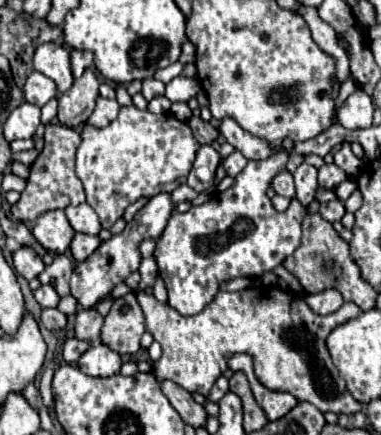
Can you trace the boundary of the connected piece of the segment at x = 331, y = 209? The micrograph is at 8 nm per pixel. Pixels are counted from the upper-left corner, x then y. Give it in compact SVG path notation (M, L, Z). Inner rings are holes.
M338 199L320 205L320 215L322 215L326 221L330 221L330 223L340 221L340 219L344 217L344 213L346 213L346 209L344 209L344 205L342 205Z

